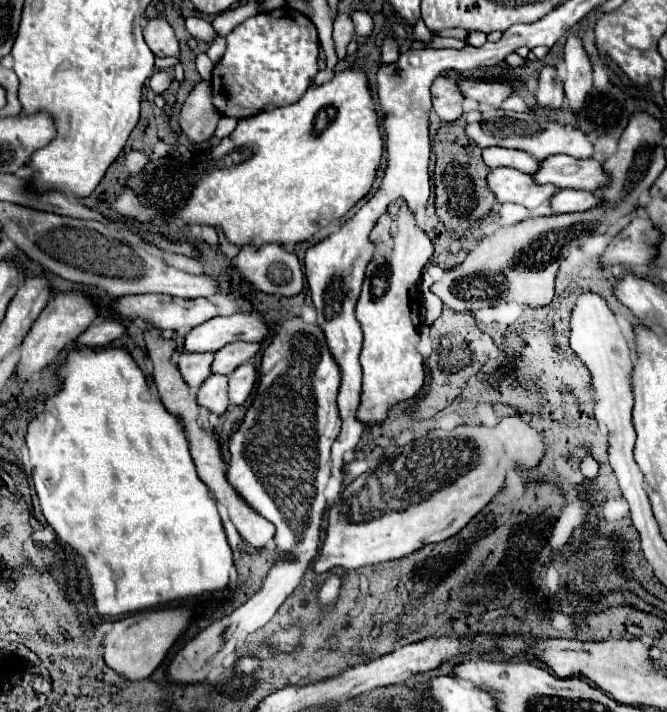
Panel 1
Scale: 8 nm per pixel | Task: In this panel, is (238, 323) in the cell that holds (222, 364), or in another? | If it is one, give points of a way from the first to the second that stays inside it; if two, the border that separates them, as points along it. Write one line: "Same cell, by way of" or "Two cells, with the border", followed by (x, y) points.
Two cells, with the border (214, 353), (217, 352), (217, 350), (223, 348), (223, 346), (226, 346), (227, 344), (232, 344), (233, 342), (243, 341), (260, 343)

